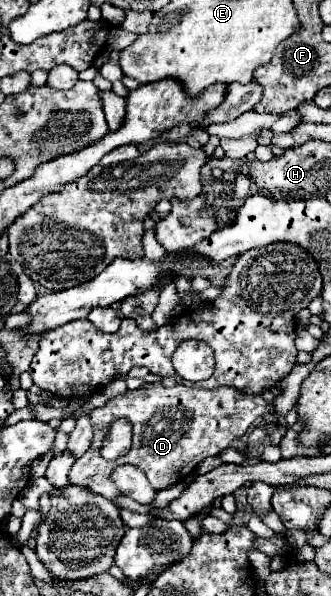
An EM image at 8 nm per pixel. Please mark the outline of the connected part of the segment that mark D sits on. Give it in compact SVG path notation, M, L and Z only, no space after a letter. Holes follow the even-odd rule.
M155 381L141 389L127 391L91 413L95 437L87 453L73 463L69 481L75 485L85 485L107 499L117 499L119 489L109 477L117 467L125 463L139 467L147 475L153 489L161 491L187 477L205 457L219 455L223 449L231 447L231 443L243 437L259 417L265 421L271 419L273 407L265 403L263 397L245 397L243 393L233 393L233 389L197 389L179 383L175 387L165 387L163 383ZM121 417L133 425L133 445L125 457L107 461L99 455L103 437L107 435L109 425Z

